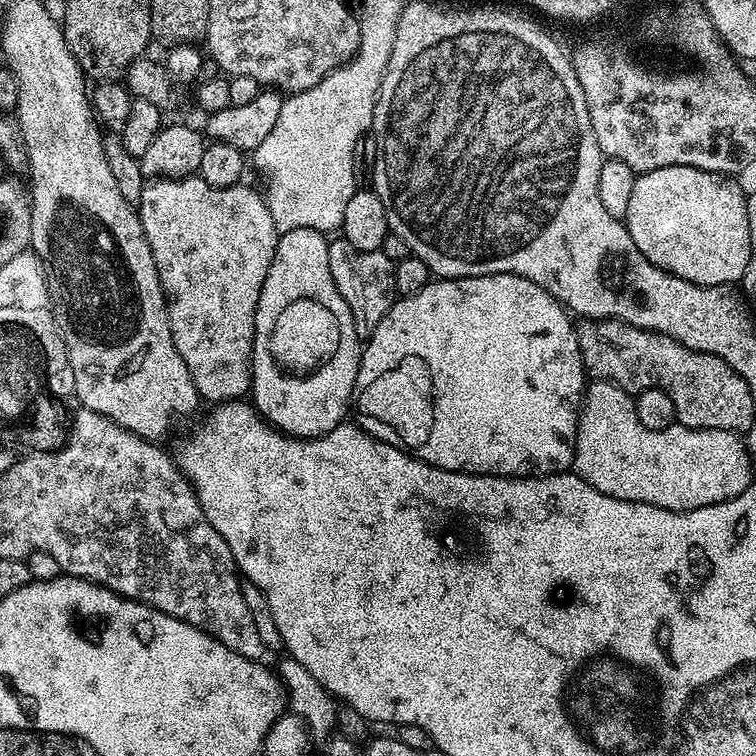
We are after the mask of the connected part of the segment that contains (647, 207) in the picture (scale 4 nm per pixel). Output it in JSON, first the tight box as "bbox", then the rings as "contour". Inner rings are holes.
{"bbox":[623,166,754,288],"contour":[[[666,166],[662,170],[639,173],[630,207],[623,218],[630,238],[634,238],[634,246],[638,246],[638,250],[642,250],[642,254],[646,254],[646,258],[663,272],[700,284],[703,288],[743,281],[746,266],[754,254],[754,245],[750,242],[750,222],[746,222],[745,189],[740,189],[732,180],[735,179],[690,166]]]}

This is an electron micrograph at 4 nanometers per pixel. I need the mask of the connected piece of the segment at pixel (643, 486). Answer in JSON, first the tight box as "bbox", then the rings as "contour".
{"bbox":[574,379,754,512],"contour":[[[593,379],[587,385],[584,394],[584,403],[580,410],[580,425],[576,427],[574,471],[587,484],[594,486],[594,490],[602,490],[602,494],[610,494],[619,500],[653,504],[659,508],[674,510],[675,512],[689,512],[690,510],[698,510],[702,506],[714,506],[718,502],[726,502],[730,498],[742,494],[754,482],[752,468],[754,468],[754,462],[748,457],[748,449],[745,441],[737,433],[727,432],[726,430],[710,430],[709,428],[687,428],[685,424],[679,422],[670,425],[666,430],[646,430],[646,426],[642,426],[642,422],[638,420],[638,410],[636,409],[636,401],[633,393],[627,392],[625,388],[619,388],[616,384],[611,384],[608,380]]]}

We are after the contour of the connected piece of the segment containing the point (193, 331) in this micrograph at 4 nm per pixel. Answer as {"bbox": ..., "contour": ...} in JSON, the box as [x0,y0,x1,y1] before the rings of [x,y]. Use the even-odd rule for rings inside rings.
{"bbox":[138,175,278,402],"contour":[[[200,175],[182,176],[179,178],[156,178],[145,183],[138,211],[142,230],[146,234],[146,242],[150,246],[150,254],[154,254],[154,266],[158,270],[160,285],[164,291],[164,301],[168,304],[168,321],[174,338],[174,346],[178,354],[182,354],[182,362],[186,362],[186,370],[190,370],[190,378],[196,387],[201,401],[236,402],[249,395],[252,386],[252,343],[254,342],[254,326],[256,325],[256,307],[262,294],[262,282],[266,282],[266,274],[270,274],[270,266],[274,262],[278,233],[274,226],[274,218],[268,209],[263,195],[252,188],[237,186],[235,188],[219,188],[210,186]]]}

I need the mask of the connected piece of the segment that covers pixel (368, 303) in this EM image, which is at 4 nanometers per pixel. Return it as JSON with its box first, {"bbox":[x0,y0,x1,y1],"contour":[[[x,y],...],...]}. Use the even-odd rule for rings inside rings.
{"bbox":[328,238,398,338],"contour":[[[343,238],[333,239],[328,245],[330,254],[330,274],[334,278],[334,286],[338,286],[338,294],[350,306],[350,314],[354,318],[356,332],[361,338],[372,335],[372,331],[386,318],[390,306],[395,304],[398,293],[394,286],[395,263],[386,258],[384,252],[367,252],[350,246]]]}

